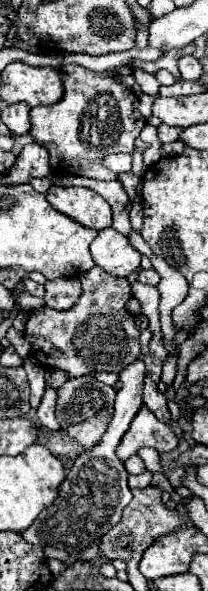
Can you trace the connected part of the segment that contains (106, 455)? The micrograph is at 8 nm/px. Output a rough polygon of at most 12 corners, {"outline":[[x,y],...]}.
{"outline":[[145,363],[119,373],[103,441],[21,535],[97,561],[131,501],[115,447],[143,405]]}

